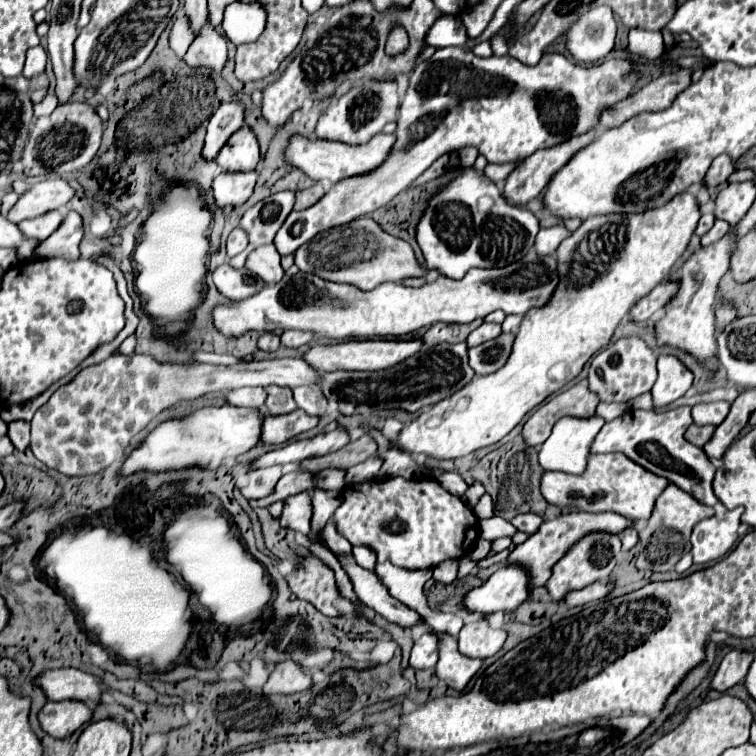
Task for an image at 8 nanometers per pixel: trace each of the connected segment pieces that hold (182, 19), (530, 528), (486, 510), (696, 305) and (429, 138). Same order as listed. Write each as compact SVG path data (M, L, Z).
M180 15L172 27L172 33L170 33L170 49L176 53L176 55L184 55L190 47L190 43L194 41L194 33L192 33L192 27L188 23L188 17L186 15Z
M516 515L516 519L512 521L512 525L518 529L518 531L524 531L528 535L536 533L536 529L542 525L542 519L538 515Z
M485 493L473 508L474 514L478 519L490 518L494 515L494 503L490 495Z
M734 225L728 229L728 233L714 241L708 247L696 249L680 267L678 271L670 277L670 281L678 283L676 295L666 303L666 313L662 319L656 321L654 333L658 345L668 345L676 347L684 353L690 353L710 375L718 371L718 345L714 337L714 315L712 315L712 303L716 301L716 291L718 291L718 281L730 267L730 251L732 251L732 241L734 241Z
M472 39L470 43L460 47L444 47L438 49L430 59L416 63L410 75L406 99L400 107L396 131L398 141L396 147L392 149L392 155L372 175L360 175L360 179L344 179L344 183L336 183L334 189L310 209L292 211L274 237L274 247L280 255L290 255L292 251L296 251L296 247L306 243L320 231L350 223L360 215L368 215L378 207L384 207L412 181L416 181L416 177L420 177L444 153L456 151L466 145L474 145L478 147L480 155L484 155L490 163L506 163L516 159L522 161L538 149L548 149L566 141L572 135L582 135L588 129L596 127L596 115L600 111L604 111L612 103L618 103L620 99L626 99L638 79L630 59L614 59L604 61L602 65L586 67L572 63L572 59L558 53L544 53L536 67L524 67L524 63L516 63L516 59L512 59L510 55L480 59L472 53L472 47L476 43L478 39Z

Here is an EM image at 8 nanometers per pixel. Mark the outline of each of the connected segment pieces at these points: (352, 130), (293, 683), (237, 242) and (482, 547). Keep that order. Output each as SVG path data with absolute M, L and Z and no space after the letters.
M364 79L322 113L316 125L316 137L342 143L366 143L376 131L380 131L386 123L396 119L396 111L398 111L396 83Z
M284 661L276 665L268 683L264 685L264 693L300 693L312 687L312 679L304 673L302 665L296 661Z
M234 229L234 231L228 235L228 241L226 241L226 255L228 255L228 257L234 257L234 255L238 255L240 251L244 251L244 243L248 243L248 241L244 239L244 231Z
M478 538L474 550L469 554L472 560L481 561L485 559L491 551L491 543Z

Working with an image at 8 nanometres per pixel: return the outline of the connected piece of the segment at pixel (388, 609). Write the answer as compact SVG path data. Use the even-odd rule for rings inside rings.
M336 553L334 557L342 565L342 569L348 573L348 577L354 585L354 593L364 605L368 605L370 609L374 609L376 613L386 617L388 621L398 623L402 627L410 627L410 625L420 623L420 615L414 609L400 603L398 599L394 599L388 593L388 589L380 583L376 573L356 565L352 555L338 555Z

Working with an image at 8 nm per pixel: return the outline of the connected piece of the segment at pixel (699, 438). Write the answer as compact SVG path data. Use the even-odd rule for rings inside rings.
M692 425L692 427L688 427L688 431L684 433L684 439L686 439L688 443L696 445L696 447L704 447L704 445L710 441L712 433L714 433L714 427L696 427L696 425Z

